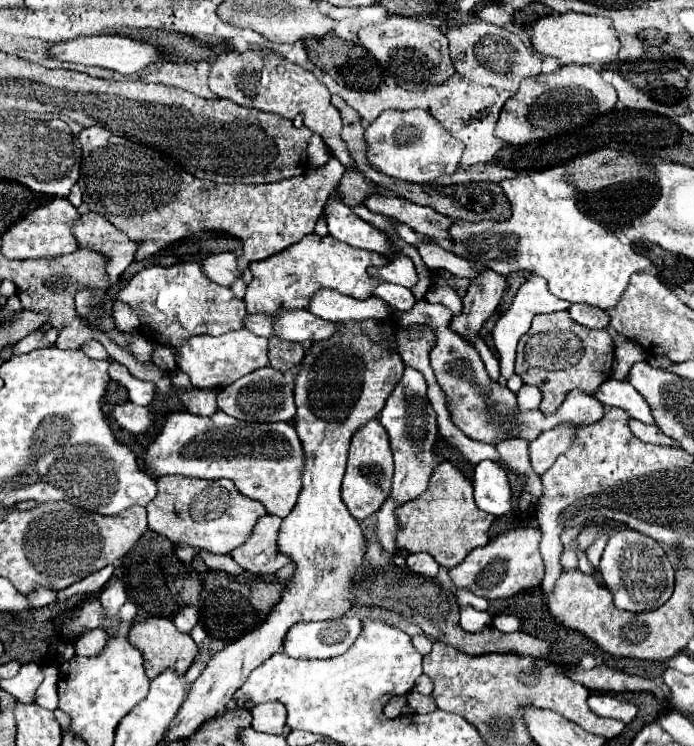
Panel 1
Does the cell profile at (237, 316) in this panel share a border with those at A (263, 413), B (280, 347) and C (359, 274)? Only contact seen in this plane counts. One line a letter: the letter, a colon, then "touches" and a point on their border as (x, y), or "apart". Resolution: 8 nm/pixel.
A: apart
B: apart
C: touches (244, 306)

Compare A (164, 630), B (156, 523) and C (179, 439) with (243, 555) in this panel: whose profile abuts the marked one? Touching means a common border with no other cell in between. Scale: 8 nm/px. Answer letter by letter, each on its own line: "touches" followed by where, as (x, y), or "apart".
A: apart
B: touches (249, 533)
C: touches (275, 516)

